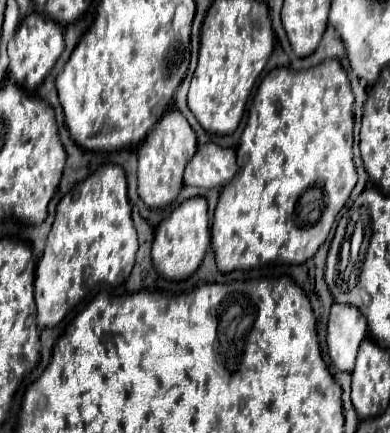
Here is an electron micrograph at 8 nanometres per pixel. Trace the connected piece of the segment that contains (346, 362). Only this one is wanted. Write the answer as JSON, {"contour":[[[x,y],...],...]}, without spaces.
{"contour":[[[333,303],[327,323],[327,347],[331,361],[339,371],[353,371],[357,349],[365,337],[365,317],[355,307]]]}

